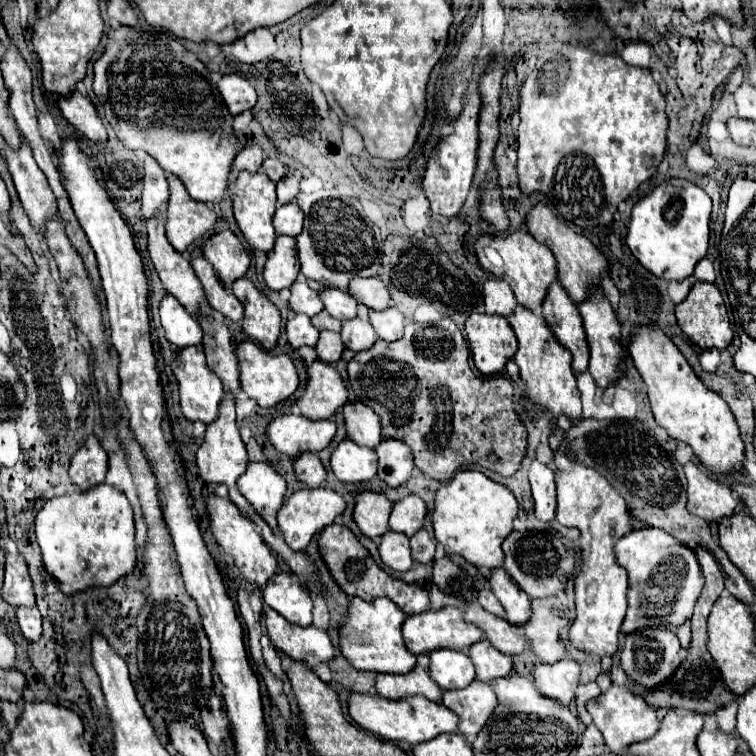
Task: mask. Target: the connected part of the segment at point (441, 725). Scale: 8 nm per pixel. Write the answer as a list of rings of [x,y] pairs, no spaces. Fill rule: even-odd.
[[[356,693],[348,695],[348,713],[350,717],[366,731],[388,739],[388,741],[408,741],[410,745],[430,741],[440,733],[456,733],[458,717],[448,711],[442,703],[432,703],[420,695],[412,695],[412,699],[384,699],[380,695]]]

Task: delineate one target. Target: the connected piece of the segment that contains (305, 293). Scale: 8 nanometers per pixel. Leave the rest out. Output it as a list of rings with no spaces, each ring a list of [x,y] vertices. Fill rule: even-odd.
[[[298,279],[296,283],[292,283],[290,287],[290,299],[288,299],[288,305],[294,313],[304,313],[304,315],[318,315],[324,307],[322,307],[322,301],[318,297],[316,291],[312,291],[302,279]]]

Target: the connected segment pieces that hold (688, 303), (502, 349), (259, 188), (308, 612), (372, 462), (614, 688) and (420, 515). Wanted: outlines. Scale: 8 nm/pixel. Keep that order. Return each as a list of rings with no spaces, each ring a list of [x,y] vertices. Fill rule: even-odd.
[[[696,281],[690,295],[680,305],[676,305],[676,319],[680,329],[686,333],[686,337],[702,349],[726,349],[732,343],[734,333],[730,329],[728,311],[722,293],[712,283]]]
[[[472,313],[466,319],[466,339],[482,375],[498,375],[518,349],[510,323],[500,315]]]
[[[262,171],[258,173],[240,173],[234,187],[232,187],[232,205],[234,205],[234,217],[236,217],[236,223],[242,231],[242,235],[246,237],[248,245],[252,249],[258,249],[258,251],[272,251],[274,247],[274,241],[276,241],[276,233],[274,233],[274,227],[272,227],[272,217],[274,217],[274,211],[276,211],[276,185],[266,177],[262,175]],[[272,189],[274,189],[274,201],[272,201]]]
[[[276,573],[264,585],[264,603],[284,615],[290,623],[308,627],[312,625],[312,597],[308,589],[292,573]]]
[[[344,439],[330,455],[330,467],[340,481],[360,483],[376,477],[378,461],[374,449],[356,445],[352,439]]]
[[[614,683],[610,685],[610,689],[600,693],[596,699],[588,701],[586,709],[592,715],[594,725],[602,731],[604,741],[606,741],[606,745],[612,753],[624,753],[628,745],[656,735],[656,731],[660,727],[656,711],[640,695],[636,695],[628,687],[620,687],[620,685],[614,685]]]
[[[408,495],[394,503],[390,513],[392,531],[400,531],[404,535],[414,535],[426,519],[426,503],[418,495]]]

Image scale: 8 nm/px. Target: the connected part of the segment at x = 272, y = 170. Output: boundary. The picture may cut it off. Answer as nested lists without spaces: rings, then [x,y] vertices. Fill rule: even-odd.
[[[264,159],[264,163],[262,163],[262,171],[276,183],[276,181],[280,181],[280,179],[284,177],[286,167],[284,167],[280,161],[276,161],[276,159]]]

